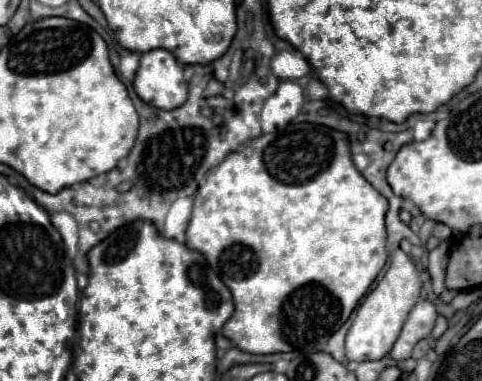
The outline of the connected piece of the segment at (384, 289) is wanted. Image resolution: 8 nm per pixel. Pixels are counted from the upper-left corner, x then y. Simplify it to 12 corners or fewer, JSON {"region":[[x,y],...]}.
{"region":[[396,249],[346,335],[350,361],[390,353],[420,295],[420,273]]}

